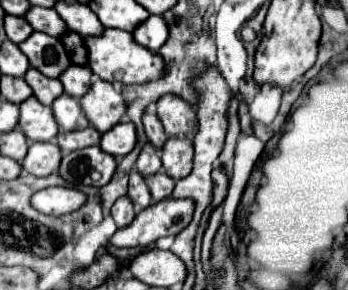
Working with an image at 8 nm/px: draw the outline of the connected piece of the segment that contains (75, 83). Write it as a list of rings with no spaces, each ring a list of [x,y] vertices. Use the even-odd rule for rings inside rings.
[[[71,64],[67,70],[61,72],[59,80],[61,80],[61,84],[63,84],[63,88],[65,88],[65,92],[69,96],[81,98],[89,90],[89,86],[91,86],[91,74],[93,72],[89,70],[89,66]]]

